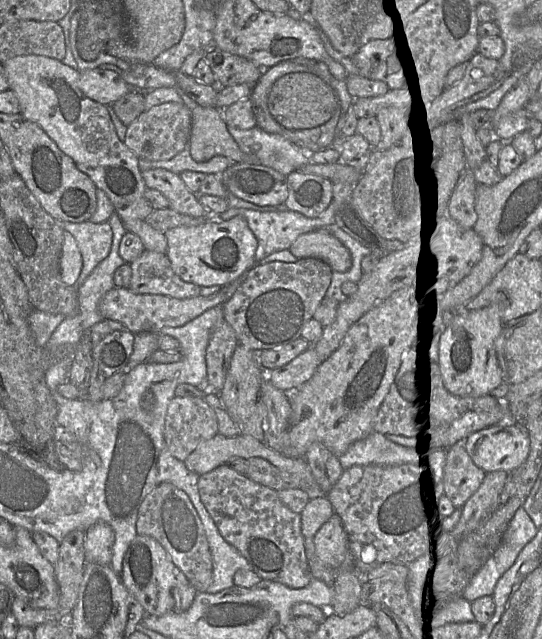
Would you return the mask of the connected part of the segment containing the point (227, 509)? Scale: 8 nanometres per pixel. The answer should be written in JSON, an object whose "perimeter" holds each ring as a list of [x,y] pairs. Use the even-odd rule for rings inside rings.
{"perimeter":[[[226,463],[200,475],[198,490],[222,537],[245,557],[261,579],[276,581],[293,589],[303,588],[310,583],[312,576],[305,554],[301,515],[290,510],[280,500],[276,490],[252,481]]]}

